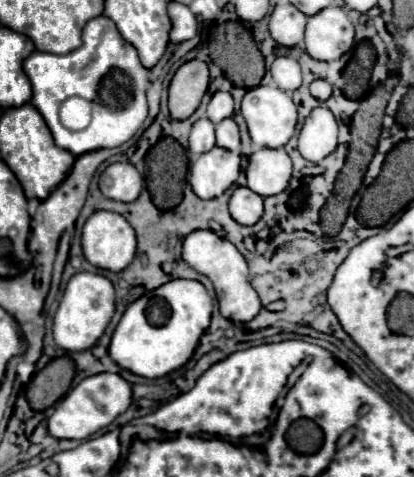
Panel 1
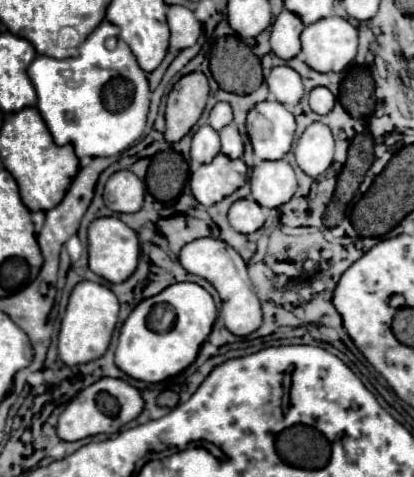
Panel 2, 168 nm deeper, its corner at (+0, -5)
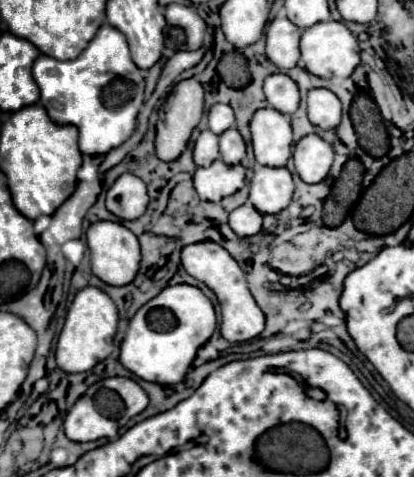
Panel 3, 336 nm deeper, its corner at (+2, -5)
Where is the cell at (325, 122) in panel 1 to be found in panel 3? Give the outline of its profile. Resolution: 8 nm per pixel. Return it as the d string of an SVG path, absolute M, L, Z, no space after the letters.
M317 133L305 135L295 145L295 171L305 183L319 183L327 177L333 163L333 147Z

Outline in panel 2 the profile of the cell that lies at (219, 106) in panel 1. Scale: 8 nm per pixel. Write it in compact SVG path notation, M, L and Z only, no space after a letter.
M217 103L213 109L211 109L211 115L209 115L209 125L215 129L215 131L221 131L225 125L229 125L233 121L233 113L231 113L231 105L229 103Z

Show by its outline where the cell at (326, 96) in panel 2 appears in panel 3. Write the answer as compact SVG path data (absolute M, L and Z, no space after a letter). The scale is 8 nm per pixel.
M311 89L307 97L309 121L321 129L333 129L341 121L341 101L329 89Z

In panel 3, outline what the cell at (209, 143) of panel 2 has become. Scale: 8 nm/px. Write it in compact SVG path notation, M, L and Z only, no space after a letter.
M201 131L195 147L193 147L193 159L197 167L209 167L217 157L219 157L219 137L211 131Z

